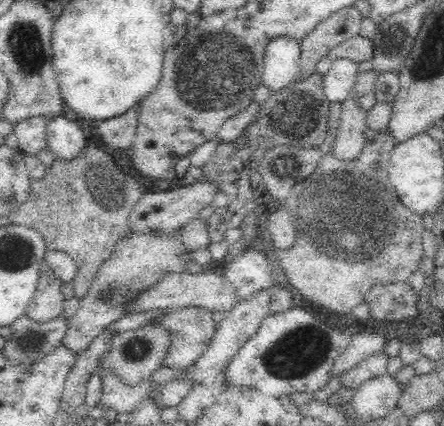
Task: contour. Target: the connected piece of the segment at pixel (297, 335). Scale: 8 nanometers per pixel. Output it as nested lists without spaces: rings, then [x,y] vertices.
[[[299,303],[284,312],[268,315],[262,320],[257,332],[243,343],[238,353],[231,359],[224,371],[225,384],[230,388],[253,389],[270,397],[284,397],[295,391],[312,394],[330,381],[330,368],[348,347],[354,335],[351,330],[349,326],[344,330],[328,326],[300,307]]]

